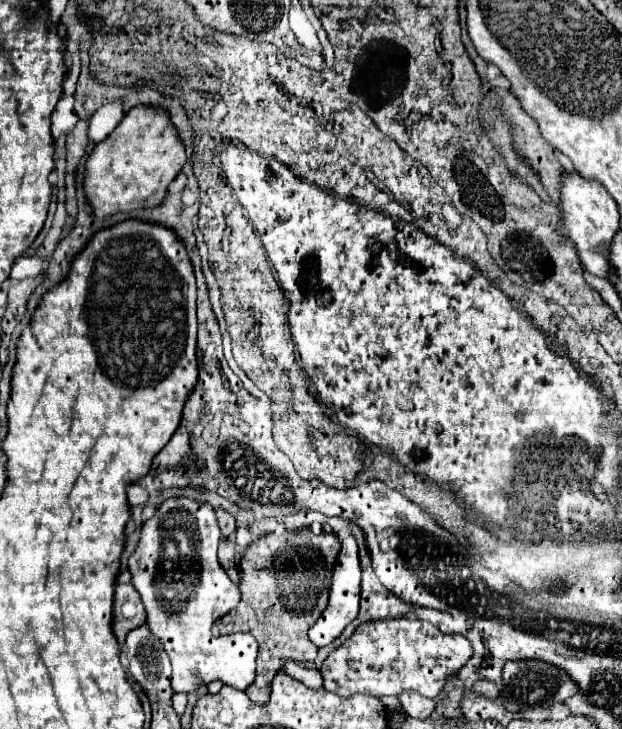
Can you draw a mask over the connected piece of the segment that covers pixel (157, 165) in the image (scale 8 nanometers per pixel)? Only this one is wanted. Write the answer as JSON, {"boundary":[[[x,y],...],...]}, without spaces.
{"boundary":[[[133,107],[115,131],[95,145],[85,165],[83,191],[97,219],[127,213],[133,209],[153,209],[161,205],[167,185],[185,167],[185,147],[177,139],[169,115],[153,107]]]}

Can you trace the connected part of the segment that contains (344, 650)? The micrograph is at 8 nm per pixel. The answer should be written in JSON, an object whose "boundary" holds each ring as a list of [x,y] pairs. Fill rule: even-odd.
{"boundary":[[[381,619],[359,625],[321,665],[323,687],[349,697],[367,693],[373,697],[419,691],[423,697],[437,697],[447,675],[459,671],[471,657],[471,643],[457,633],[445,635],[429,621],[421,619]]]}

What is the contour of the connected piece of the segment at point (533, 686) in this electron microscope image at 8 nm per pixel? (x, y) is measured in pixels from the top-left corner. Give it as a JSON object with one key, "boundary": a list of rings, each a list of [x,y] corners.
{"boundary":[[[519,659],[507,661],[503,667],[503,705],[511,713],[525,713],[533,707],[547,707],[563,703],[569,697],[577,695],[577,683],[557,665],[539,661],[539,659]]]}

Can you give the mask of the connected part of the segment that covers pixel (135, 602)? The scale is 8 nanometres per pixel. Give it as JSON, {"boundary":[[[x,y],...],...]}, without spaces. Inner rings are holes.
{"boundary":[[[131,583],[115,585],[113,595],[113,633],[119,645],[125,645],[125,637],[131,629],[145,623],[145,607],[141,605],[141,597]]]}

